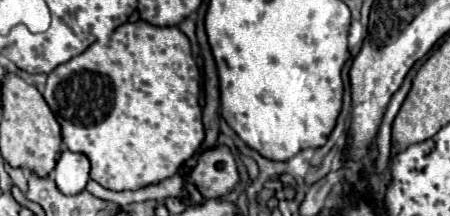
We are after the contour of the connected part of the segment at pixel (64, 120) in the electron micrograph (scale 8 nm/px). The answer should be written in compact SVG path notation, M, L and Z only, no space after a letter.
M144 20L138 22L126 22L120 28L116 28L116 32L112 32L112 36L102 42L98 40L96 44L92 44L88 50L84 50L80 56L74 56L72 60L56 66L46 80L46 90L44 90L44 100L48 102L50 110L54 112L60 128L62 128L62 140L68 146L70 152L82 152L88 156L92 170L90 170L90 178L96 180L98 184L102 184L108 190L138 190L138 188L146 188L148 184L158 184L160 180L166 180L168 176L174 176L180 166L190 160L196 150L200 148L200 144L204 142L204 126L202 126L202 108L200 108L200 70L192 58L192 48L190 42L186 38L186 34L182 34L178 28L158 28L152 26Z

